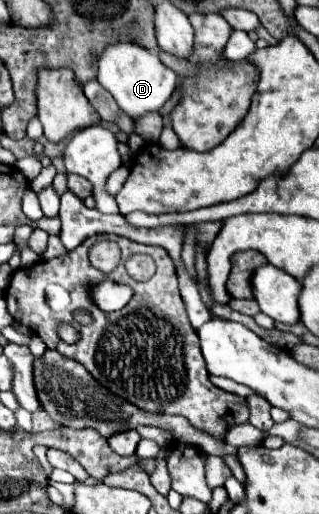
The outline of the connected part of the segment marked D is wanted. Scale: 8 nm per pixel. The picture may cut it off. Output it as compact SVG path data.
M116 43L106 47L98 59L98 83L110 91L130 119L140 119L146 113L160 113L178 85L178 75L168 69L156 53L136 43Z

